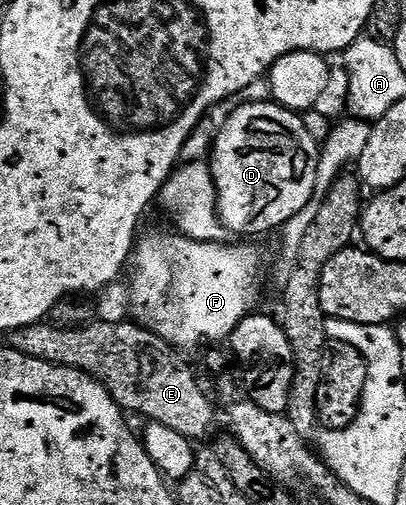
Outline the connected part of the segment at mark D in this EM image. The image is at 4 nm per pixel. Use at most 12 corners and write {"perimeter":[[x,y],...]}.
{"perimeter":[[275,101],[242,104],[212,142],[216,209],[236,237],[315,191],[321,144]]}

